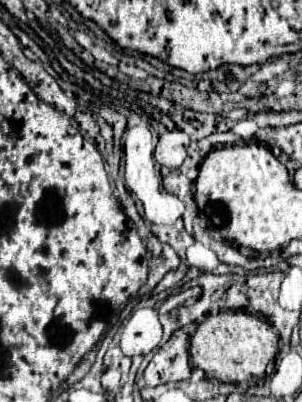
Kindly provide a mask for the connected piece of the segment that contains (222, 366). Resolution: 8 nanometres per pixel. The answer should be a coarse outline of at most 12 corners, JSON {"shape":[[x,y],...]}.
{"shape":[[230,311],[190,339],[194,367],[218,381],[264,379],[278,353],[268,321]]}

